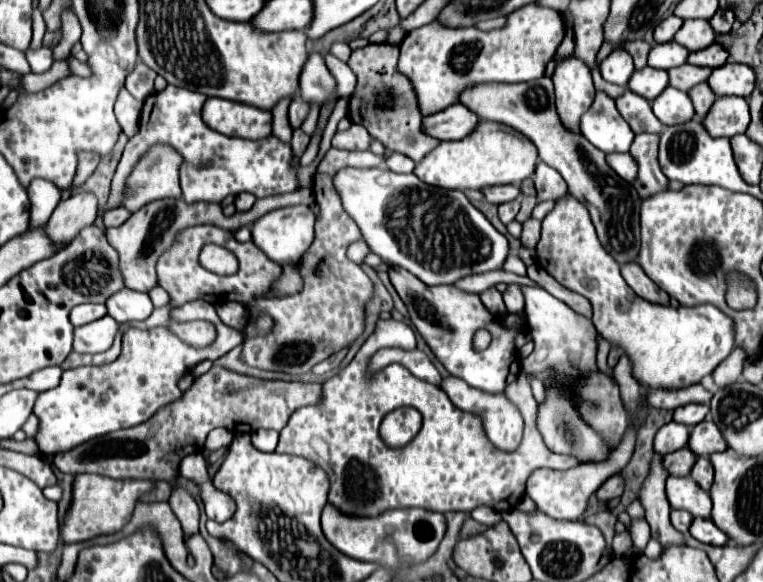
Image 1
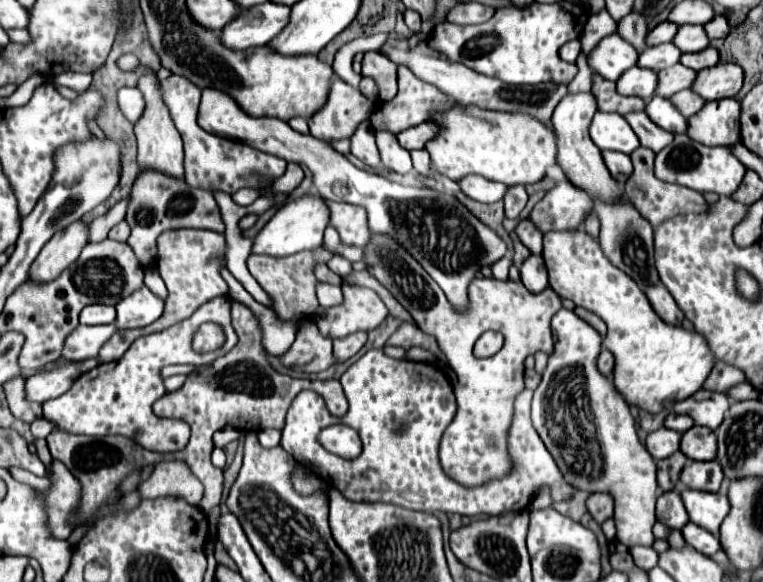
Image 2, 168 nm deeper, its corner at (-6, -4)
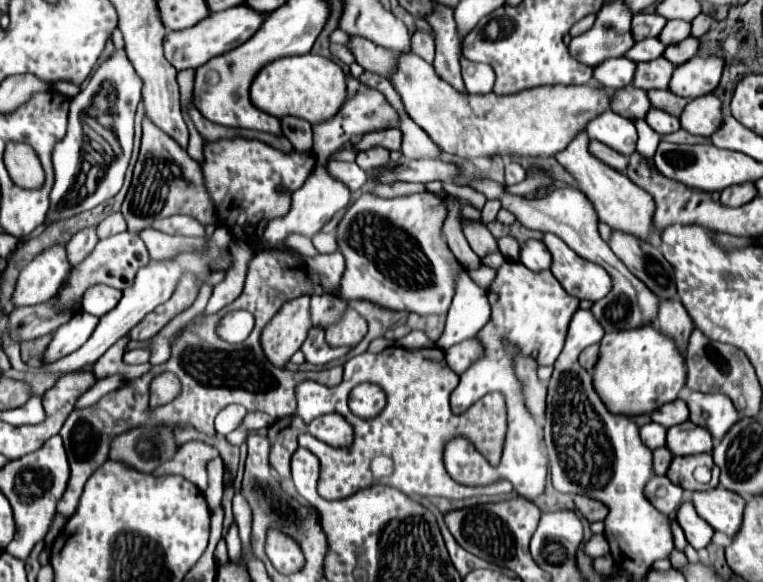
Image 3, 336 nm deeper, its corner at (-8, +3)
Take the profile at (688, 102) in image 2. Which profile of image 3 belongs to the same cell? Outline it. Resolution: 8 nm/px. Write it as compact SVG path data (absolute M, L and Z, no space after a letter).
M653 89L647 93L649 101L651 101L651 107L655 109L665 109L667 113L673 113L675 117L679 117L687 105L687 101L683 97L677 97L673 95L671 91L659 91L659 89Z

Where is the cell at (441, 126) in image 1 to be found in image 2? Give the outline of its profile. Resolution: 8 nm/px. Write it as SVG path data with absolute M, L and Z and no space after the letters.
M423 122L419 126L413 126L413 128L407 128L407 130L399 132L397 138L399 138L399 144L403 148L415 150L415 148L425 148L425 144L429 140L433 140L439 132L441 132L439 124L435 124L435 122Z

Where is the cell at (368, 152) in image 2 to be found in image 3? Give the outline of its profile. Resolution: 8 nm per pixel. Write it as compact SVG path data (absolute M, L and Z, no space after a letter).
M375 147L375 149L367 149L367 151L357 153L357 165L365 171L369 171L373 167L381 167L385 163L389 163L389 151L383 147Z

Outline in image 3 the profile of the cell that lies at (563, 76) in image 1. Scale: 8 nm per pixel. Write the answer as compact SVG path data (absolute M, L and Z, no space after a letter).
M586 131L581 132L581 135L577 139L573 139L573 143L569 145L569 149L557 153L557 159L561 165L565 165L573 177L577 179L577 187L589 197L589 201L593 203L597 215L599 215L599 221L607 223L611 229L621 229L623 233L633 233L633 237L641 237L641 241L651 241L653 235L659 235L659 233L653 233L653 197L649 197L649 193L645 193L639 185L633 185L633 181L629 181L629 177L625 177L623 173L611 169L609 165L601 163L599 159L595 159L589 151L587 151L587 143L589 143L589 137L587 137Z

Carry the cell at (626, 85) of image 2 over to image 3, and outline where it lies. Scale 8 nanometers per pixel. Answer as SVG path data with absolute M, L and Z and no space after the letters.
M625 57L609 59L609 61L603 61L601 65L593 67L593 79L609 89L623 89L623 87L631 85L633 75L635 75L635 63Z

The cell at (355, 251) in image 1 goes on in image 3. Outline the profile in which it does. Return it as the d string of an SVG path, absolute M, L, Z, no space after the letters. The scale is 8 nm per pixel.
M393 183L393 185L377 185L373 193L381 195L381 197L401 197L401 195L409 195L409 193L423 193L425 185L421 183Z

